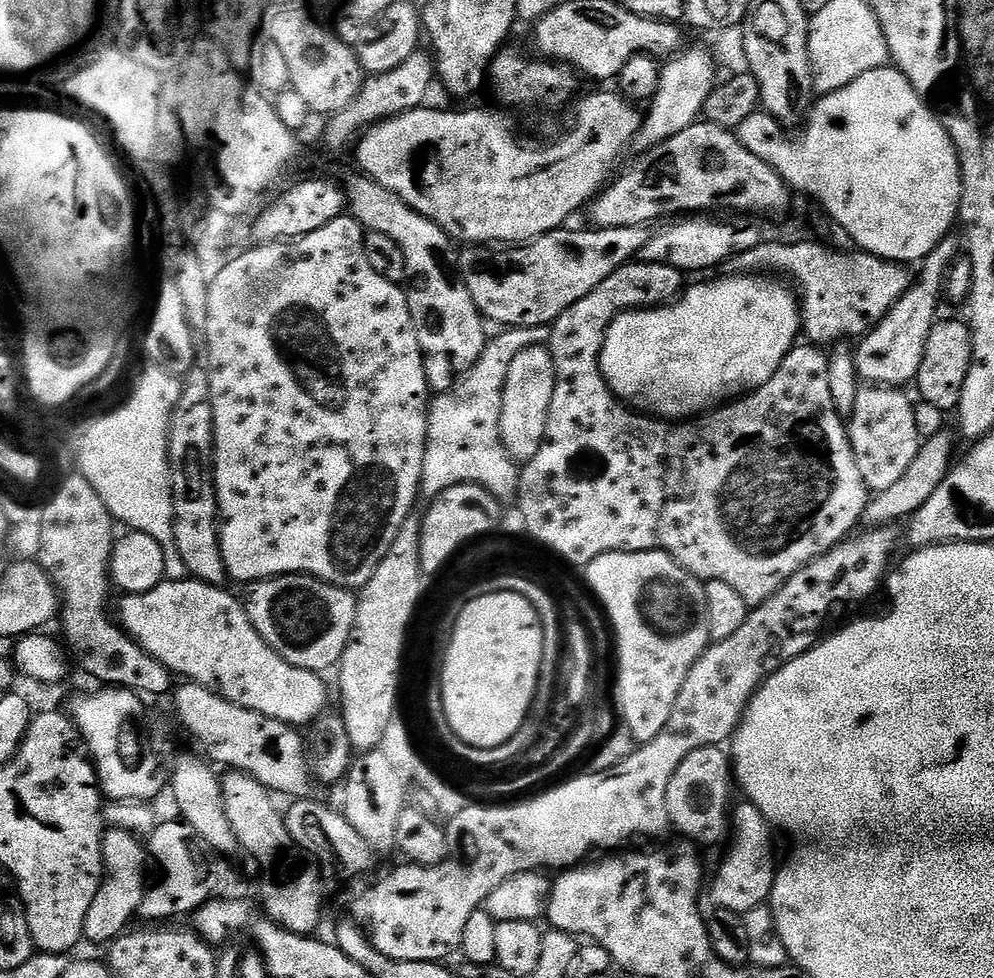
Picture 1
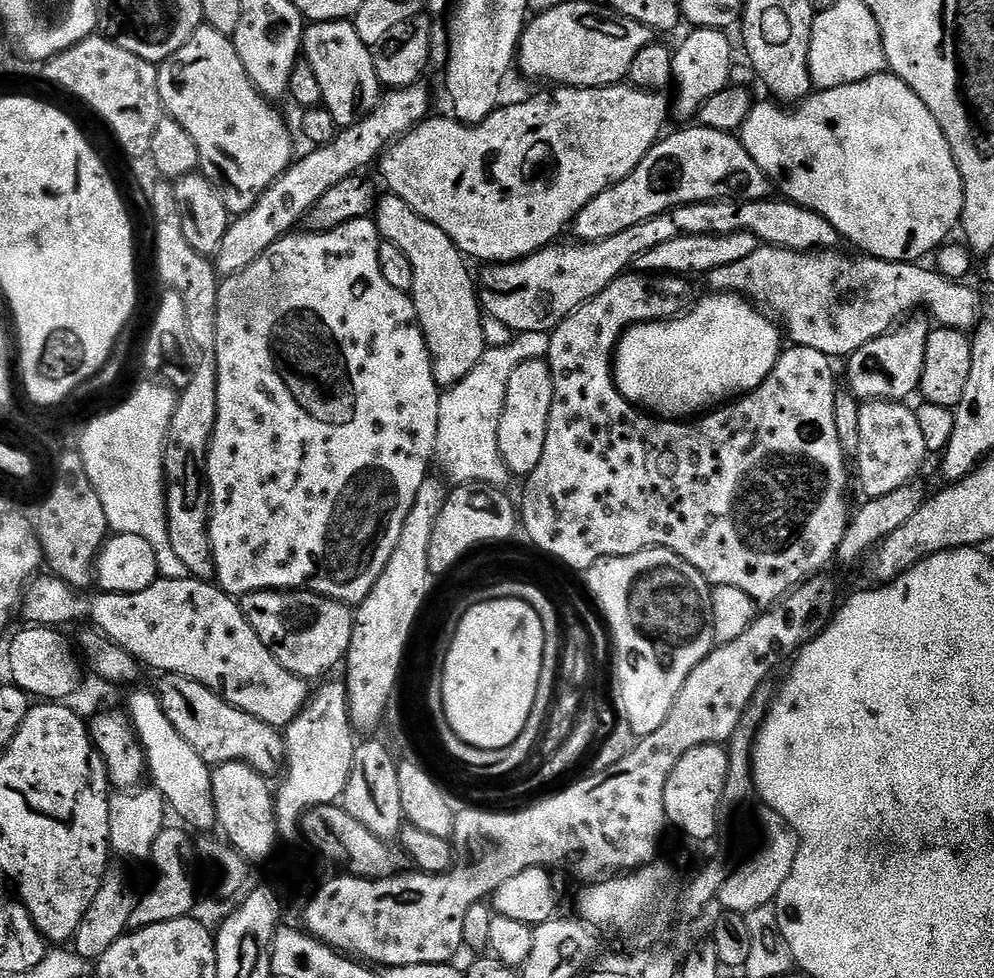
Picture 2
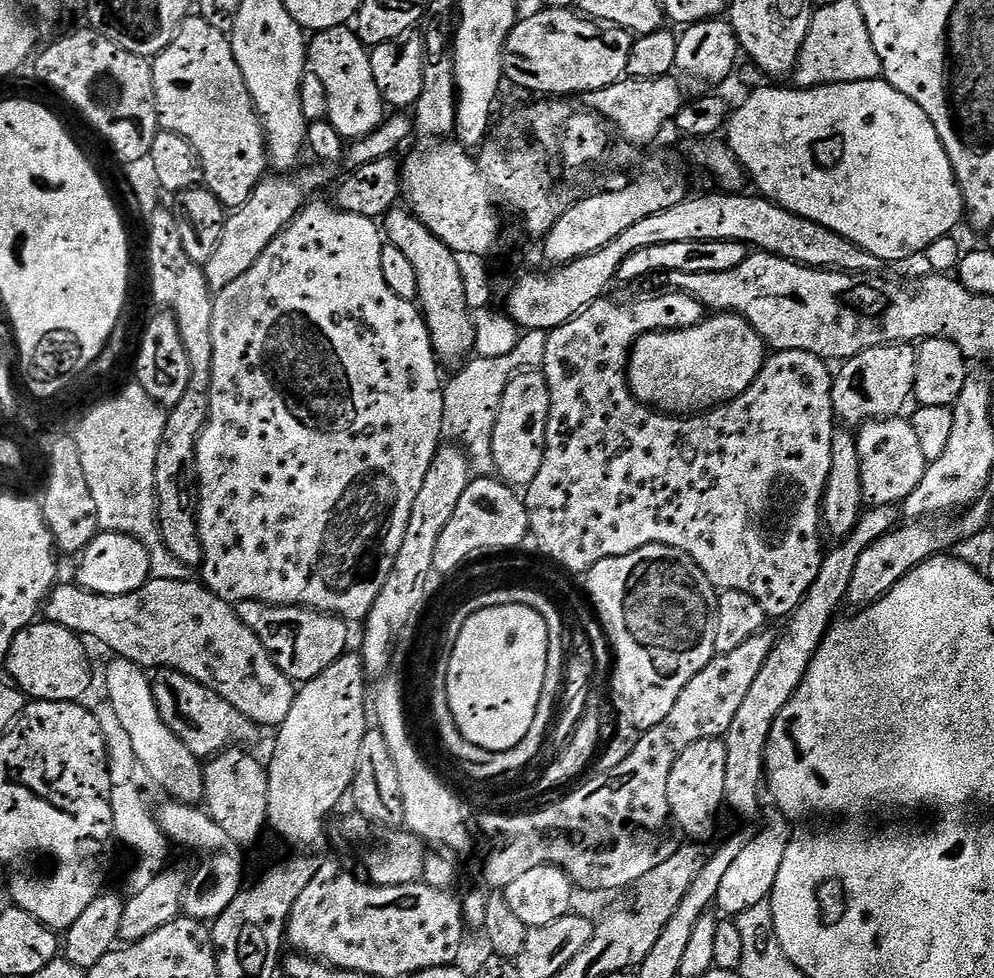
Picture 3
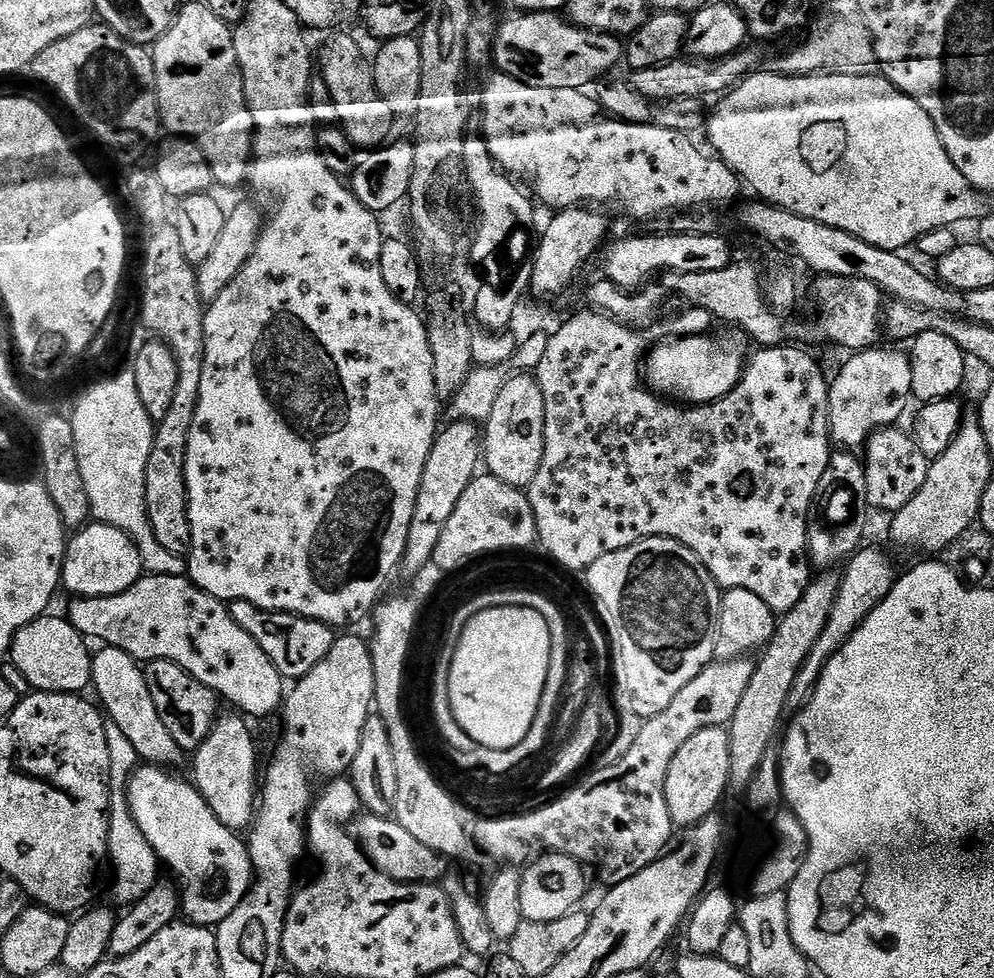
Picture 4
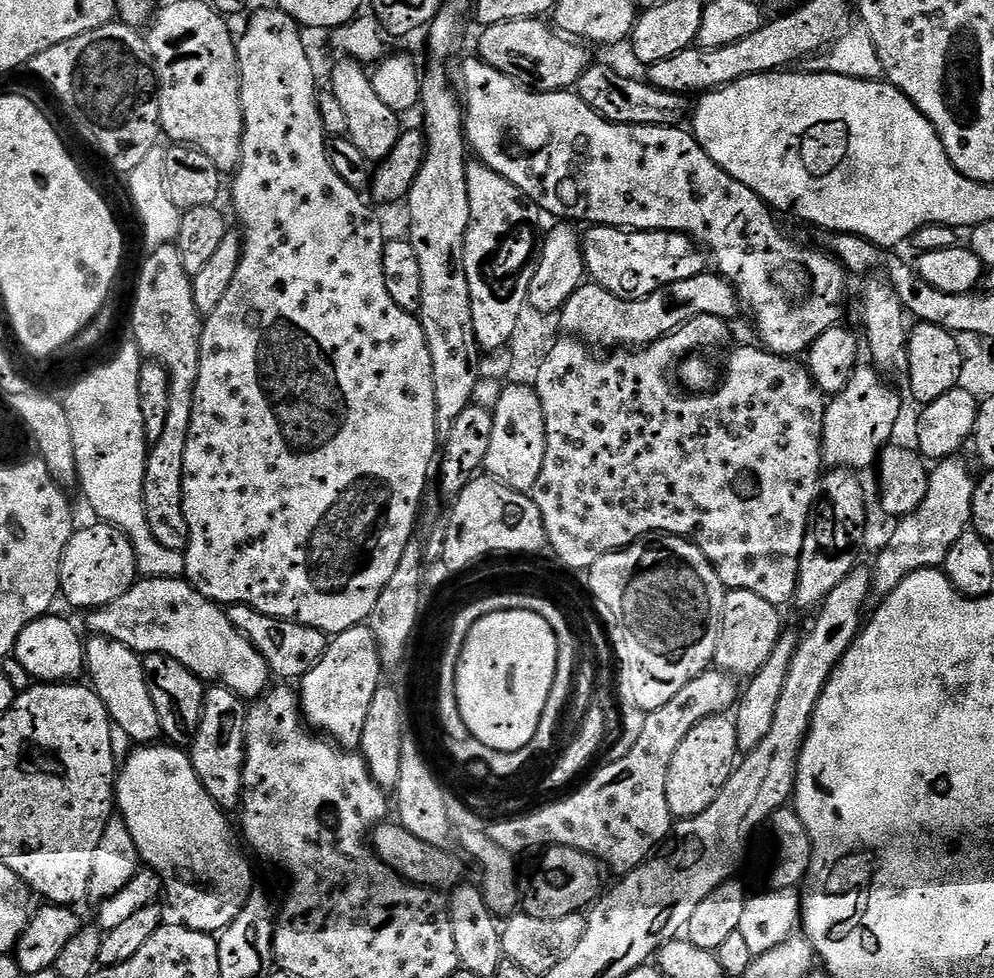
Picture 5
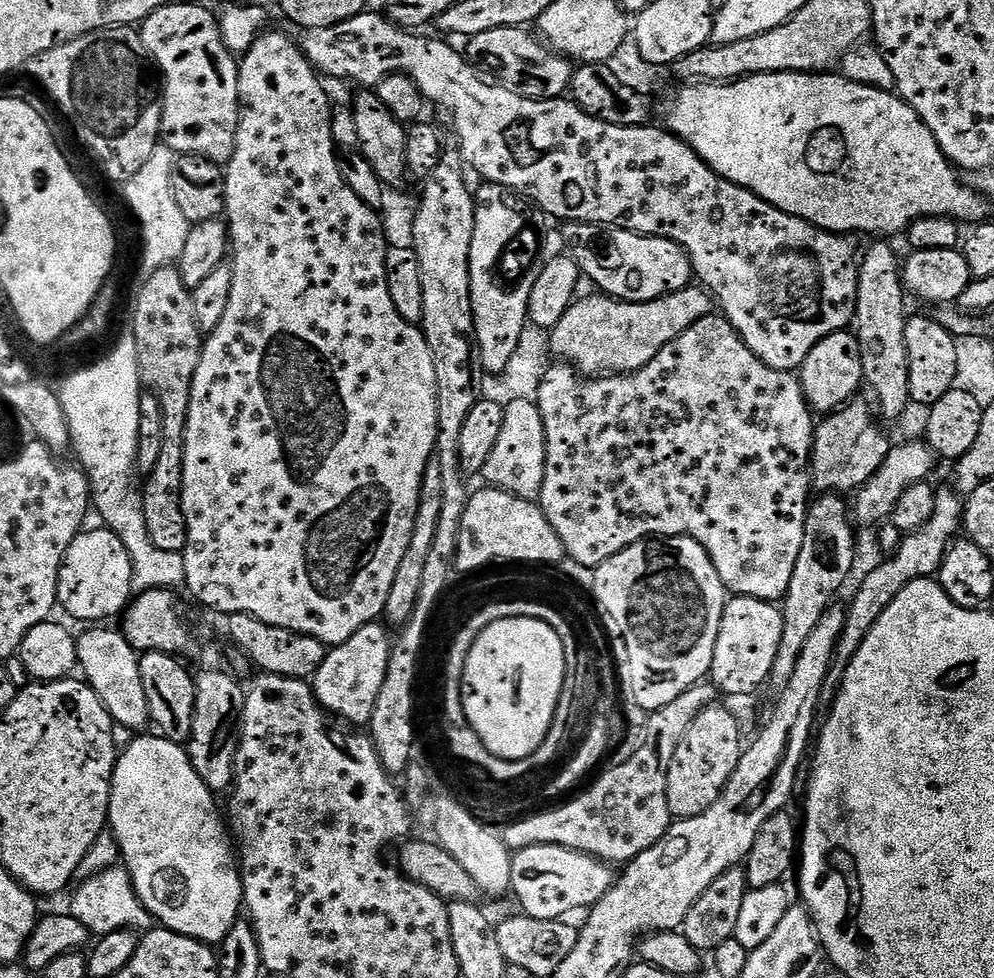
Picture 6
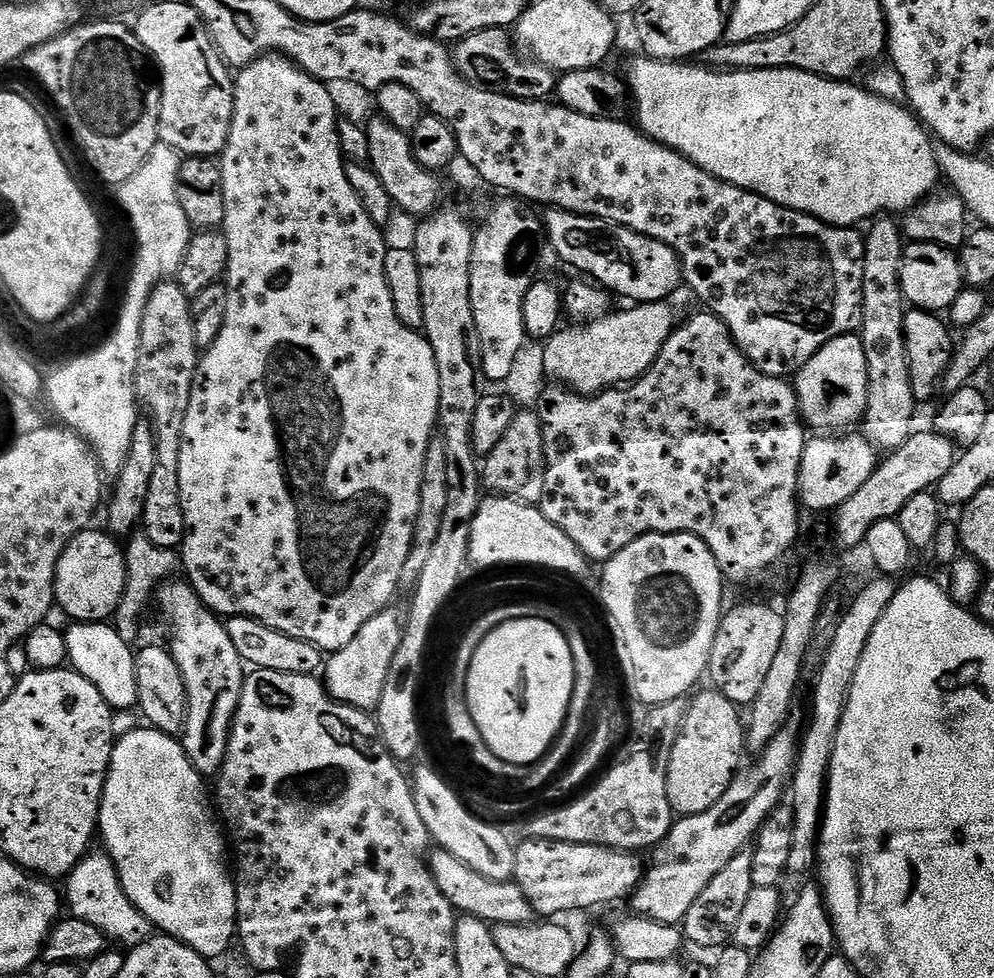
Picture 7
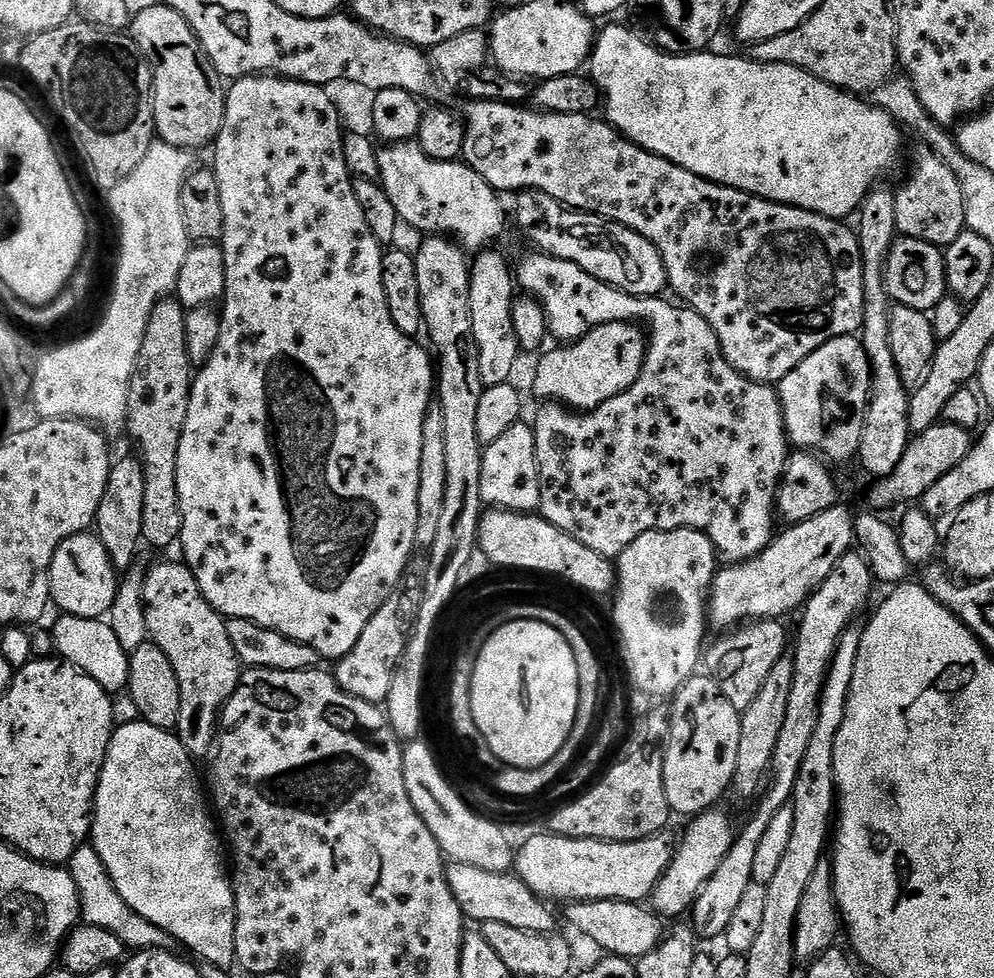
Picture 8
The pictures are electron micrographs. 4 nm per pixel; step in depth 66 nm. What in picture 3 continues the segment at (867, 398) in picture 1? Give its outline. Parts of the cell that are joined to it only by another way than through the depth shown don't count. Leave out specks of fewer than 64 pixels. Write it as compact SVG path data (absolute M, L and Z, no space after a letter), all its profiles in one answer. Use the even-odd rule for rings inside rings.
M891 416L869 420L859 425L856 445L858 458L862 462L862 494L865 501L872 506L903 505L904 499L914 494L914 486L922 482L922 474L926 474L930 463L926 454L922 454L911 419Z

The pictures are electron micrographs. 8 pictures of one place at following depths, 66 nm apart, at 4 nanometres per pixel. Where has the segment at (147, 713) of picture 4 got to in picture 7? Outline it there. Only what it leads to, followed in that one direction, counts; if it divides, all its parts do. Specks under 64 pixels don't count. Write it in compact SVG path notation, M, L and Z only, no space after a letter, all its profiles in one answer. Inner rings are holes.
M72 622L64 632L67 659L71 667L82 678L96 686L102 698L114 710L135 709L138 698L136 681L136 652L116 633L115 627L108 622Z

